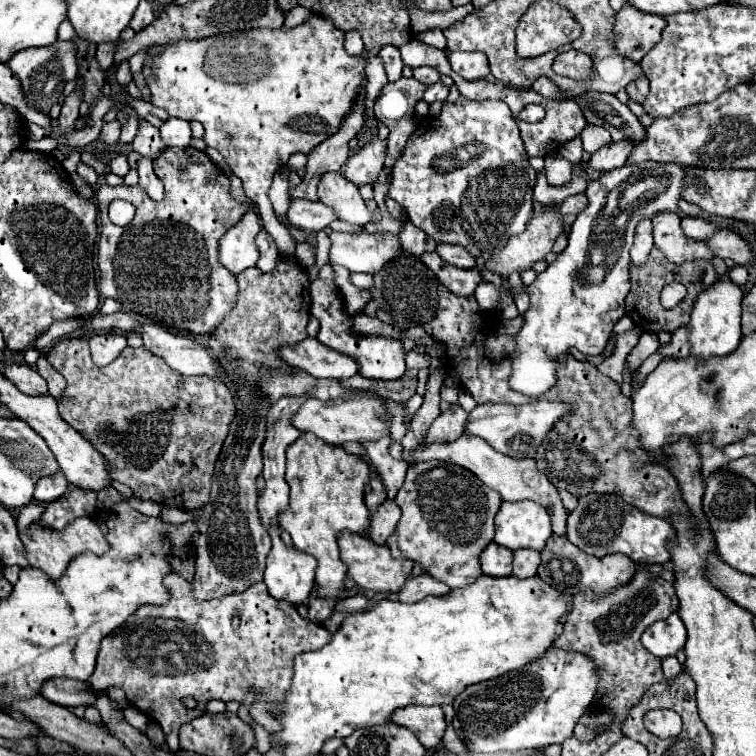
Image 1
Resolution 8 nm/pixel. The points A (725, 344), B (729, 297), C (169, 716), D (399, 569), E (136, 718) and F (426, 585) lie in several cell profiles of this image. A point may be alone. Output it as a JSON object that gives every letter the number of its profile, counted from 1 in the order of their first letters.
{"A":1,"B":1,"C":2,"D":3,"E":4,"F":5}

